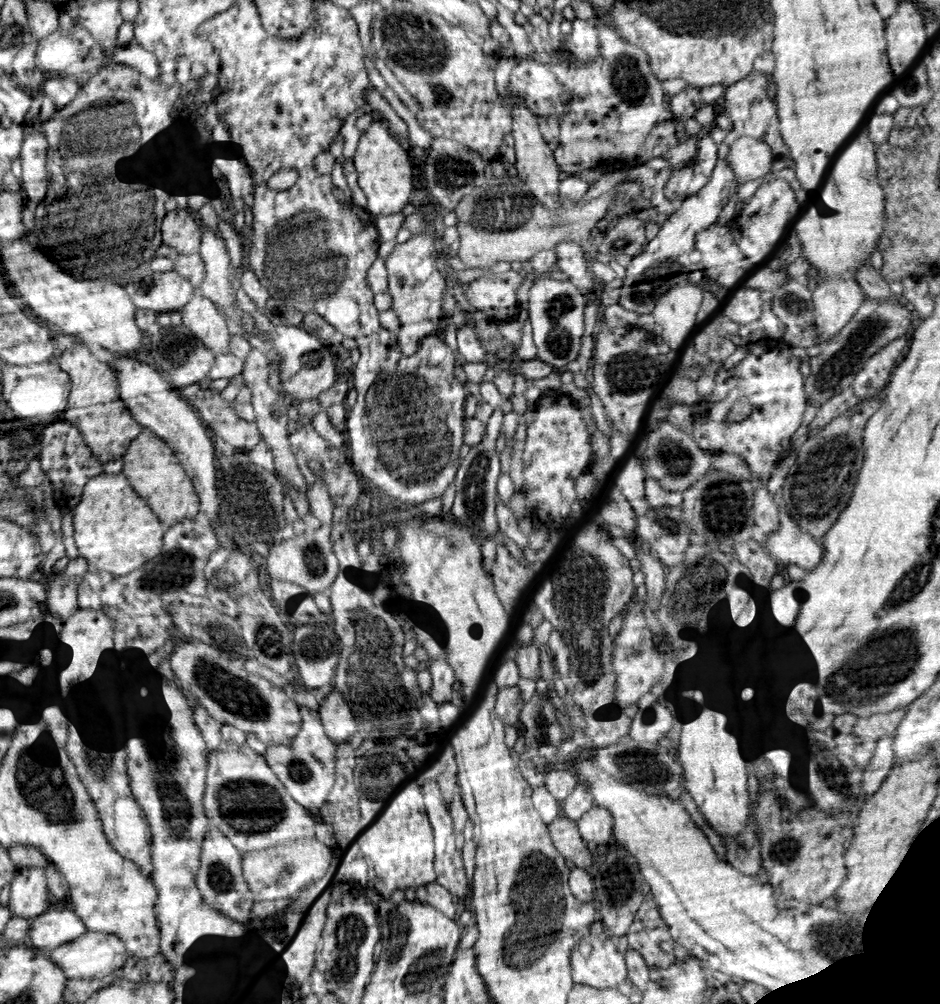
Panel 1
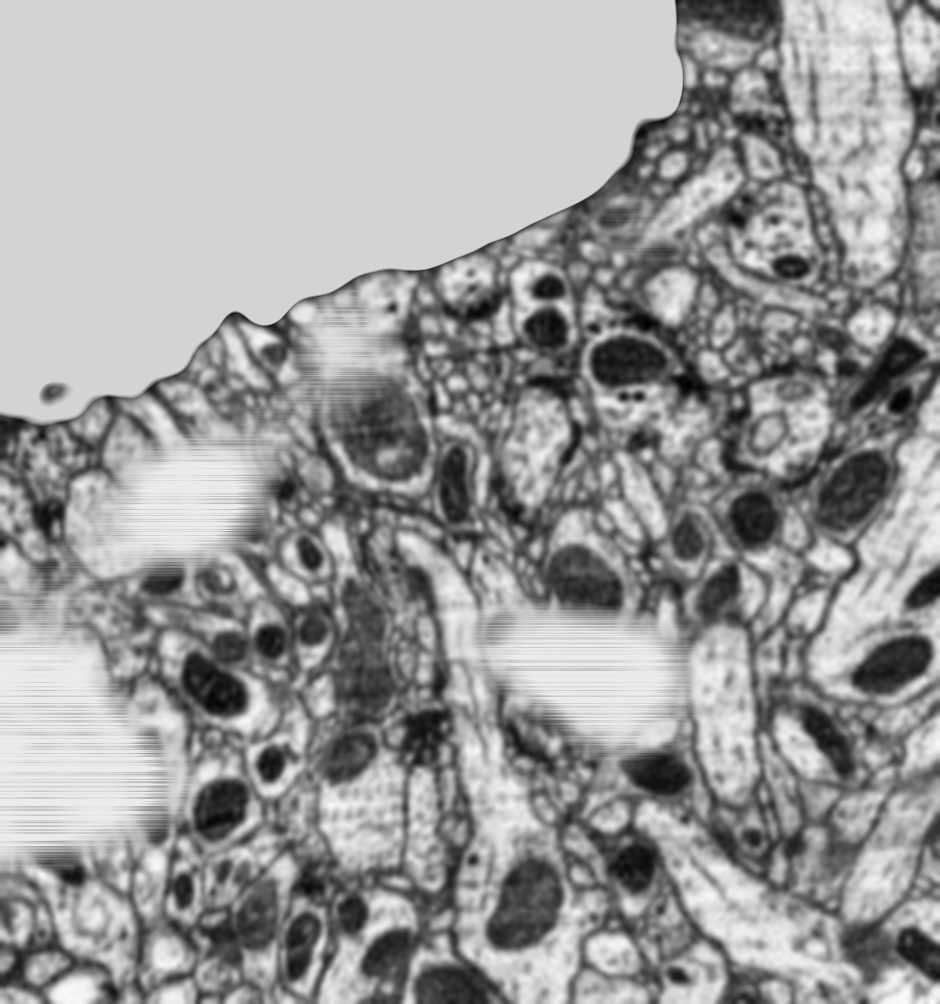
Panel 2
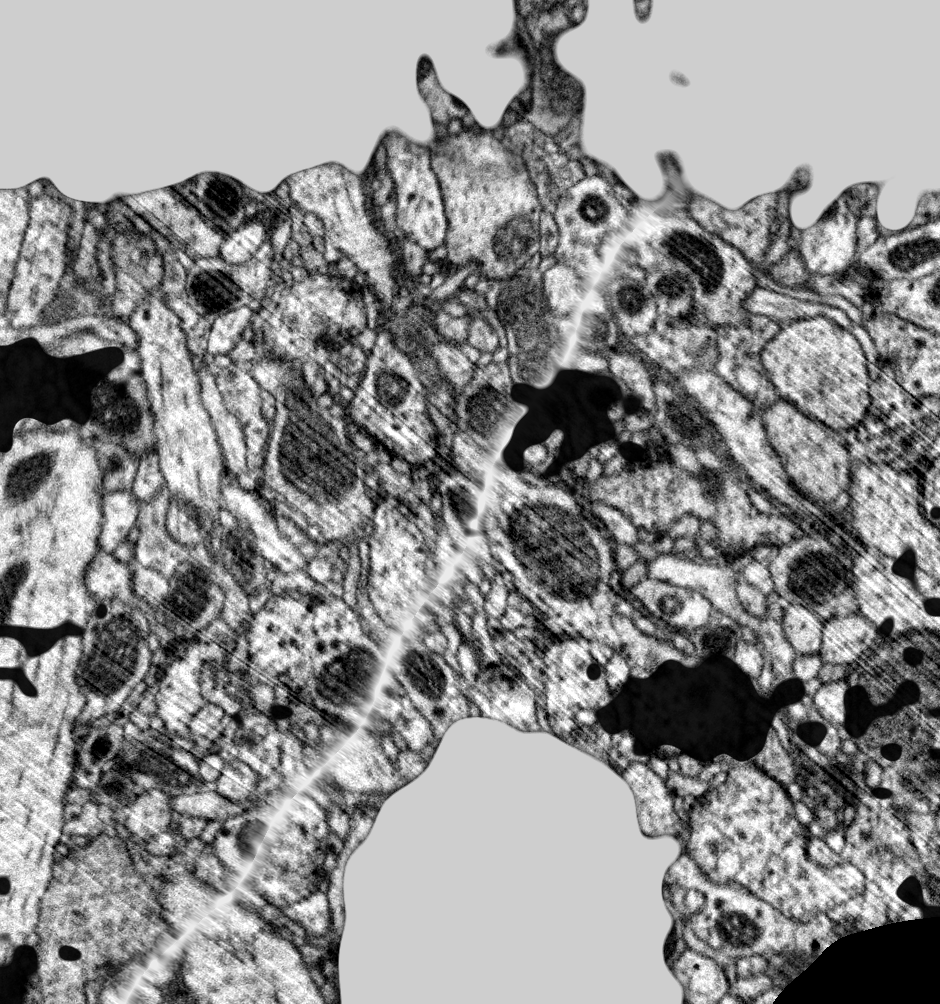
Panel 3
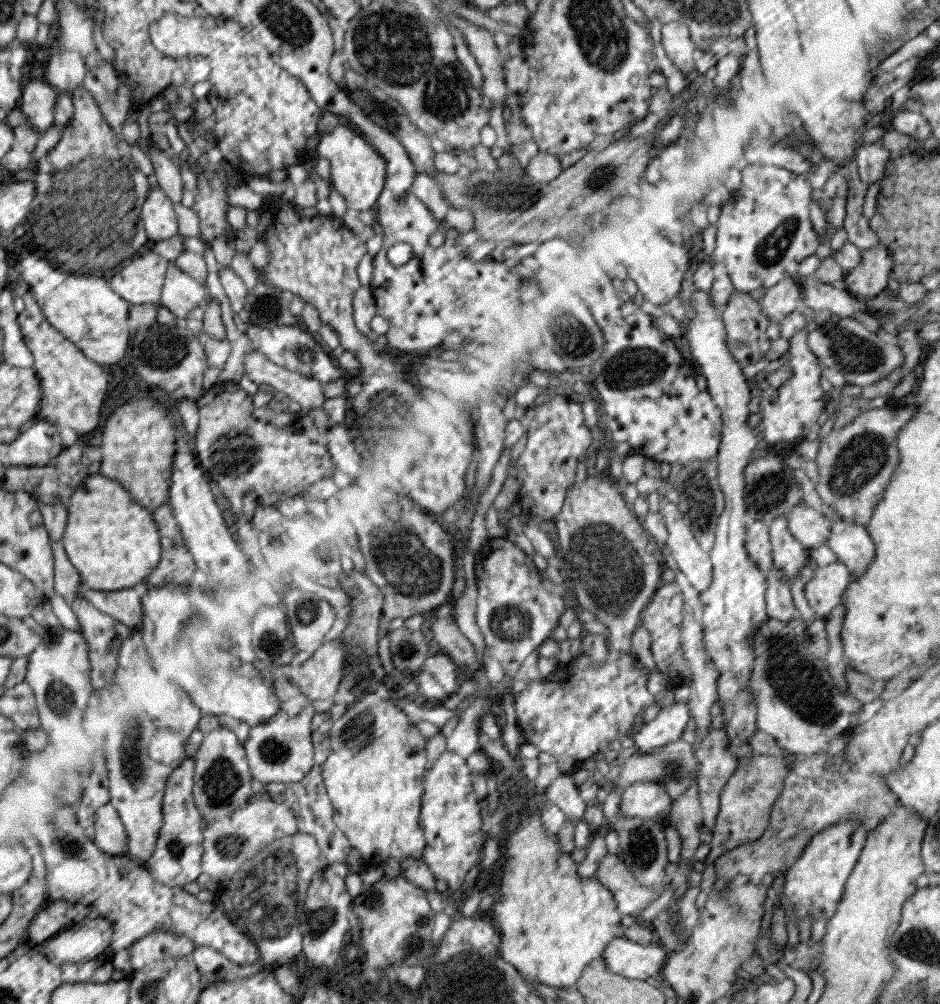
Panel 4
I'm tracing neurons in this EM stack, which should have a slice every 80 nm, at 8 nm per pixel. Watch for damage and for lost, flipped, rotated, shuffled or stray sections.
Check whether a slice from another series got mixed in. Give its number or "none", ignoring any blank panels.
none

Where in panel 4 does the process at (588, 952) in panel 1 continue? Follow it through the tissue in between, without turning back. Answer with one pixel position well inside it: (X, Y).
(644, 961)

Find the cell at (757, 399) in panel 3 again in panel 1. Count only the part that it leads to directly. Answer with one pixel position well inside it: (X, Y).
(137, 604)

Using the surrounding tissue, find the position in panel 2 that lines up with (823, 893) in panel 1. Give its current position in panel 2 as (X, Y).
(838, 890)

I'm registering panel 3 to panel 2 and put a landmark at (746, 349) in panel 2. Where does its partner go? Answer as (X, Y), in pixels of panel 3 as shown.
(260, 739)

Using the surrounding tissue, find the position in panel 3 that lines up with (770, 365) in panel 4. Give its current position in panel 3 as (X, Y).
(219, 725)

